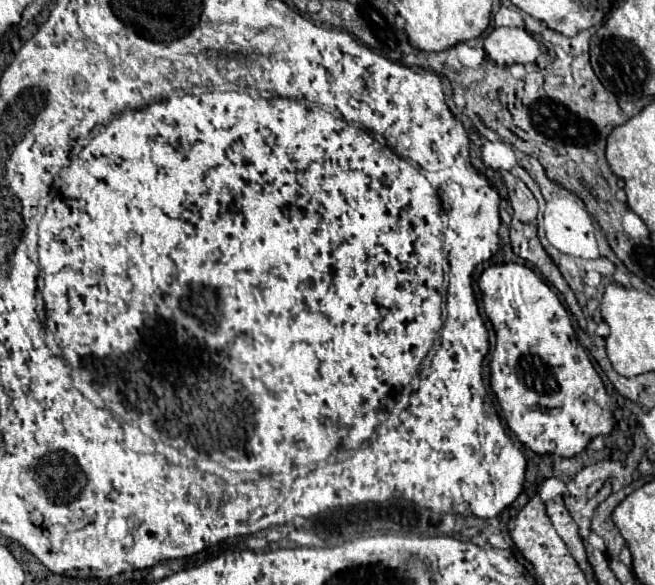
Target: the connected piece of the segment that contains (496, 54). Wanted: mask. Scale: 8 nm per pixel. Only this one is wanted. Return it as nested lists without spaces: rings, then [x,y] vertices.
[[[493,28],[485,38],[485,52],[499,66],[533,64],[539,44],[525,28]]]

